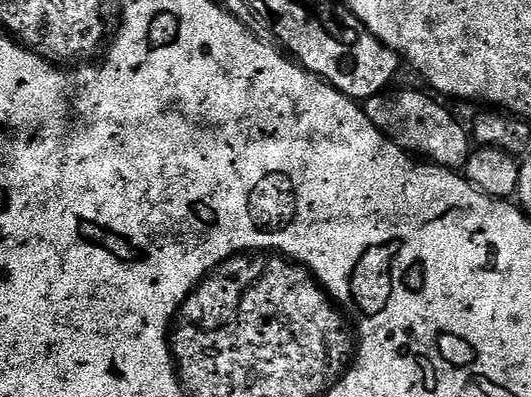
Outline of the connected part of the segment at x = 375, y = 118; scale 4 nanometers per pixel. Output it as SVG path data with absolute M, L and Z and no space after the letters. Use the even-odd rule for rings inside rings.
M395 88L364 102L368 119L388 139L423 162L455 171L465 170L472 152L472 137L466 129L429 92Z

